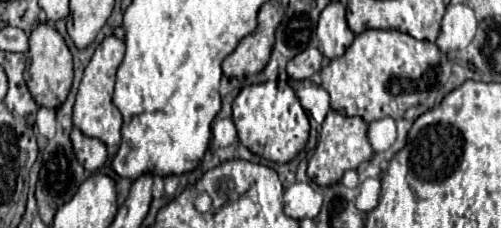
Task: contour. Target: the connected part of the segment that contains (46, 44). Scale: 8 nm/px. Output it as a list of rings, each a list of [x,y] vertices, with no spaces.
[[[38,24],[32,34],[30,34],[30,48],[28,48],[28,58],[30,58],[30,80],[28,80],[28,88],[30,94],[34,96],[34,100],[40,106],[48,106],[48,108],[58,108],[72,86],[72,54],[64,42],[64,38],[58,34],[58,30],[52,24]]]

